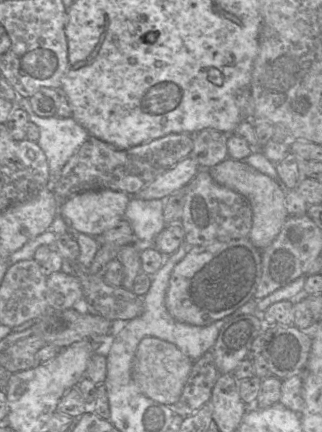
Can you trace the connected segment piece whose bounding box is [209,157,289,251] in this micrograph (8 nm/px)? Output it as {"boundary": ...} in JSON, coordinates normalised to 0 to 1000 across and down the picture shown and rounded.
{"boundary":[[[711,363],[652,389],[649,400],[674,426],[739,444],[770,463],[783,484],[783,525],[770,553],[807,581],[835,569],[898,502],[888,451],[866,428],[842,410],[795,394],[761,373]]]}

